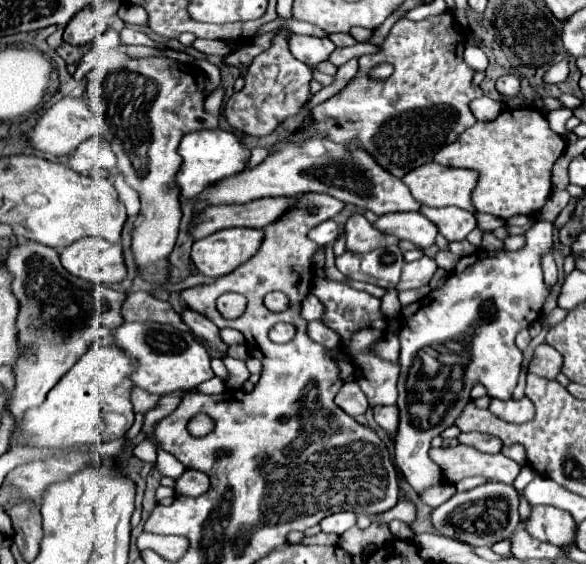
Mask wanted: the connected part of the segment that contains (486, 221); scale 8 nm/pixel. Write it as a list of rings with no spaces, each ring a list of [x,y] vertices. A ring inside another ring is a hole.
[[[477,213],[477,224],[483,228],[483,230],[495,230],[495,228],[501,228],[505,222],[495,218],[495,216],[489,216],[489,214]]]

